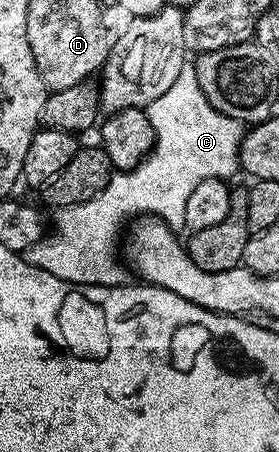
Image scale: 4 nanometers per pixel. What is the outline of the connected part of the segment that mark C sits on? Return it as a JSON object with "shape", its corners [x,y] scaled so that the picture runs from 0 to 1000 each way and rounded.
{"shape":[[[670,139],[667,146],[645,157],[645,166],[631,166],[616,192],[602,192],[602,201],[588,201],[588,210],[573,210],[573,219],[559,219],[530,237],[538,254],[538,270],[552,283],[552,325],[538,332],[538,341],[513,352],[480,374],[441,374],[434,378],[398,381],[387,405],[344,431],[330,431],[330,440],[315,440],[305,449],[272,449],[247,454],[226,462],[208,462],[197,469],[194,498],[186,489],[186,513],[176,520],[154,520],[140,533],[115,546],[100,546],[90,555],[93,580],[115,591],[143,591],[143,600],[172,600],[172,608],[201,608],[201,617],[229,617],[244,626],[272,626],[276,631],[387,631],[398,628],[401,613],[394,613],[394,549],[409,542],[409,531],[423,524],[423,513],[437,507],[437,487],[448,480],[462,485],[491,482],[498,476],[548,476],[570,489],[595,491],[613,507],[638,511],[667,496],[659,476],[659,458],[674,449],[674,431],[688,431],[688,414],[703,414],[703,405],[717,405],[731,396],[774,396],[792,392],[799,396],[824,396],[824,389],[842,381],[857,381],[860,367],[853,363],[853,327],[867,321],[875,301],[871,270],[832,263],[817,254],[803,254],[789,246],[774,246],[774,237],[760,237],[760,228],[746,228],[746,219],[731,210],[731,201],[717,201],[717,184],[703,175],[703,157],[692,142]]]}

